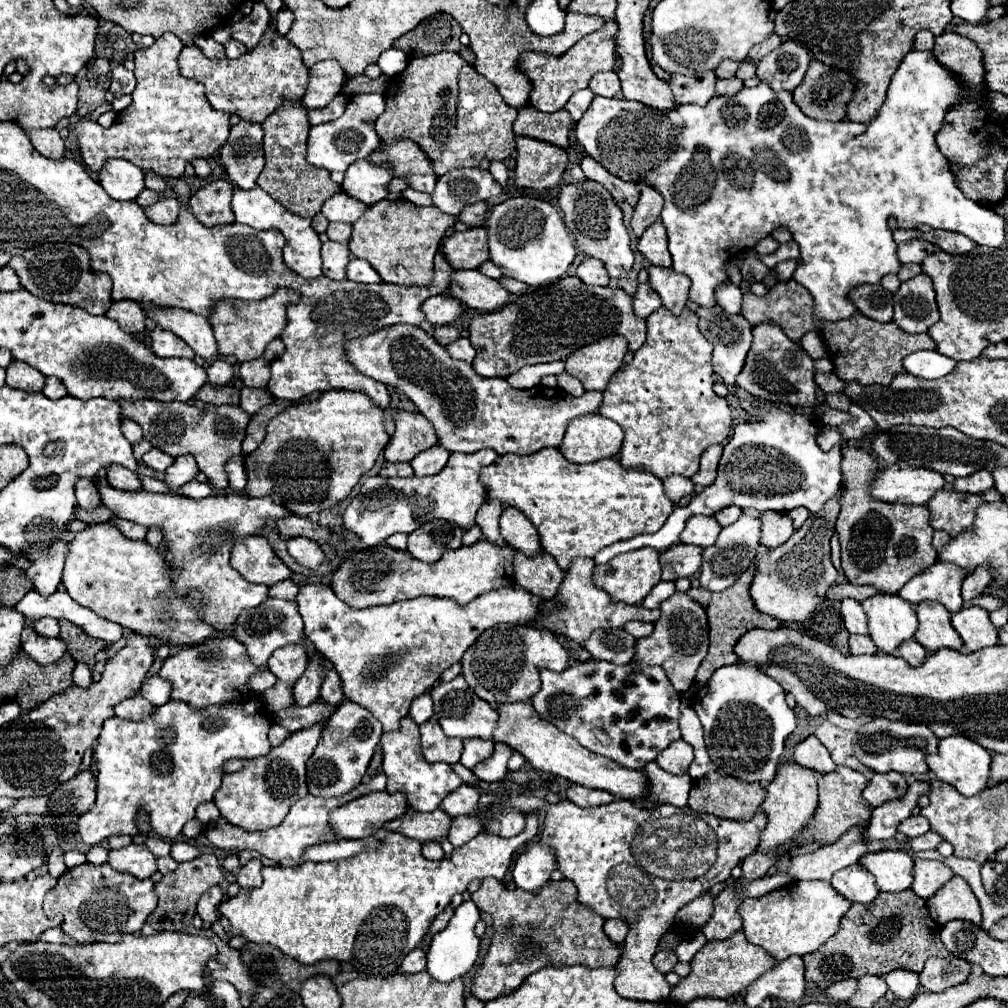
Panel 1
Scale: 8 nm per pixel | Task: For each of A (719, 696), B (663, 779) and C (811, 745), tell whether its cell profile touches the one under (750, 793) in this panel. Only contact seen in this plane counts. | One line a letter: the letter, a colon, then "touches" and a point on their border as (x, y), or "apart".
A: touches (737, 778)
B: touches (689, 792)
C: apart

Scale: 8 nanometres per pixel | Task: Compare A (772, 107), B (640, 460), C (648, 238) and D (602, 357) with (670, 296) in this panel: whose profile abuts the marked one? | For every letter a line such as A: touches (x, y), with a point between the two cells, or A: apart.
A: touches (687, 277)
B: touches (671, 311)
C: touches (658, 265)
D: apart

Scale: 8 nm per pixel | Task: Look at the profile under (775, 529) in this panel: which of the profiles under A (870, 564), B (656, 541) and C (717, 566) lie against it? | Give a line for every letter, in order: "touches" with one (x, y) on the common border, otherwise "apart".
A: apart
B: touches (774, 510)
C: touches (760, 532)

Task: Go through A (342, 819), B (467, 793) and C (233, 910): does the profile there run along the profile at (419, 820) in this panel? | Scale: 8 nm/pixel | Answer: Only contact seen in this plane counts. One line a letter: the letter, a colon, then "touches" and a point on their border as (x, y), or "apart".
A: touches (393, 819)
B: touches (446, 813)
C: touches (406, 836)

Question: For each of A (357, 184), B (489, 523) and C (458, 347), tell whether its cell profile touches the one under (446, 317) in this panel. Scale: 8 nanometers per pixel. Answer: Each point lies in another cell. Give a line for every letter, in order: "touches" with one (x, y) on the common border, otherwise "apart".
A: apart
B: apart
C: apart

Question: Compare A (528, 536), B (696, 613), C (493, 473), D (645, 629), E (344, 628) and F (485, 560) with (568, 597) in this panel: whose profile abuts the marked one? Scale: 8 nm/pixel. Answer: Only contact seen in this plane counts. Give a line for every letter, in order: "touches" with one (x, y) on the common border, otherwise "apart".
A: apart
B: touches (659, 615)
C: touches (573, 560)
D: touches (637, 620)
E: touches (541, 611)
F: apart

